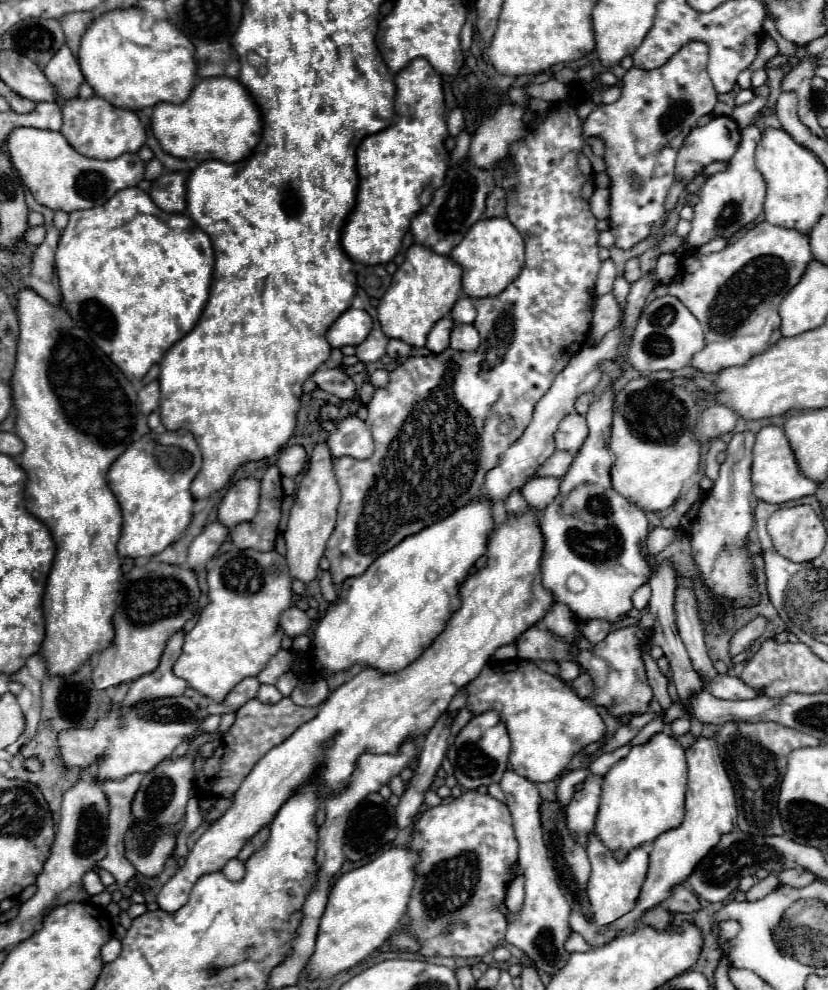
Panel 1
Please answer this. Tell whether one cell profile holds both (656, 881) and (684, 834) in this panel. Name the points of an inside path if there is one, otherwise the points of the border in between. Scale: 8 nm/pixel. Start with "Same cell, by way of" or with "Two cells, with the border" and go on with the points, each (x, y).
Same cell, by way of (673, 861)

